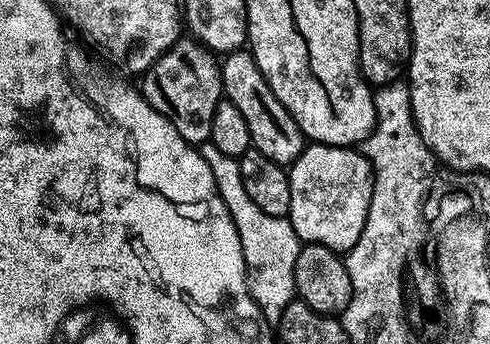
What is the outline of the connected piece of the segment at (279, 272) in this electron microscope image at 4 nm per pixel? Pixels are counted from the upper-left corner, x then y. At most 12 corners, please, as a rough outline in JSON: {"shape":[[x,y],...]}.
{"shape":[[201,153],[241,236],[247,291],[268,324],[296,297],[290,217],[249,200],[238,158]]}

